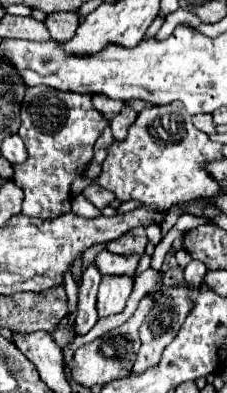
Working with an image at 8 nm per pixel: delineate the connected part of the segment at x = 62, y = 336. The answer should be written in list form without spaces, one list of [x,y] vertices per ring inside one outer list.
[[[61,327],[61,329],[55,329],[55,331],[53,331],[53,339],[57,341],[59,347],[65,347],[67,343],[71,343],[71,341],[75,339],[73,327]]]

